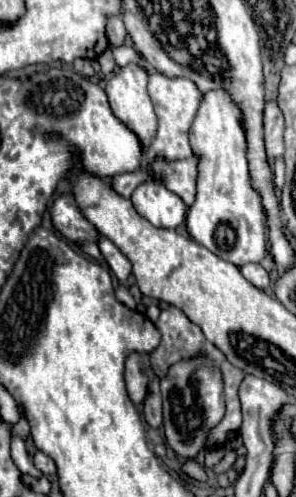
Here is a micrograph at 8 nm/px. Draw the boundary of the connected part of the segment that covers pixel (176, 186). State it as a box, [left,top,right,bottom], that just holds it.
[147,155,199,205]

